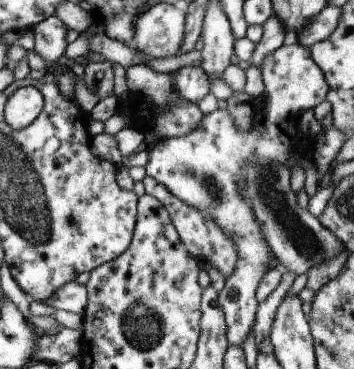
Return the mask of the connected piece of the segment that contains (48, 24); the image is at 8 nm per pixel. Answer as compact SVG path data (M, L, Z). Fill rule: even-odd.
M50 16L32 28L34 32L34 52L41 56L46 68L51 70L59 61L63 60L66 46L66 34L69 29L56 16Z

